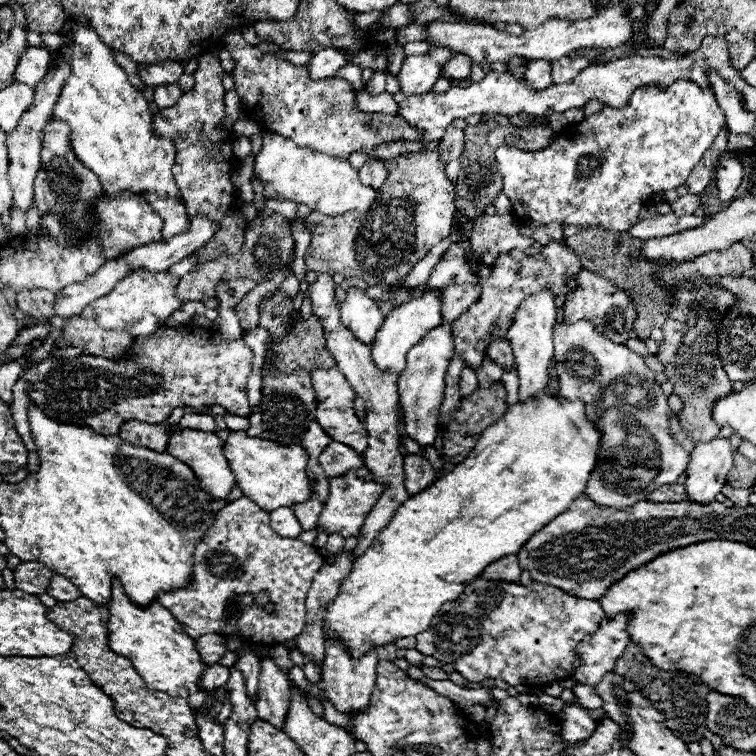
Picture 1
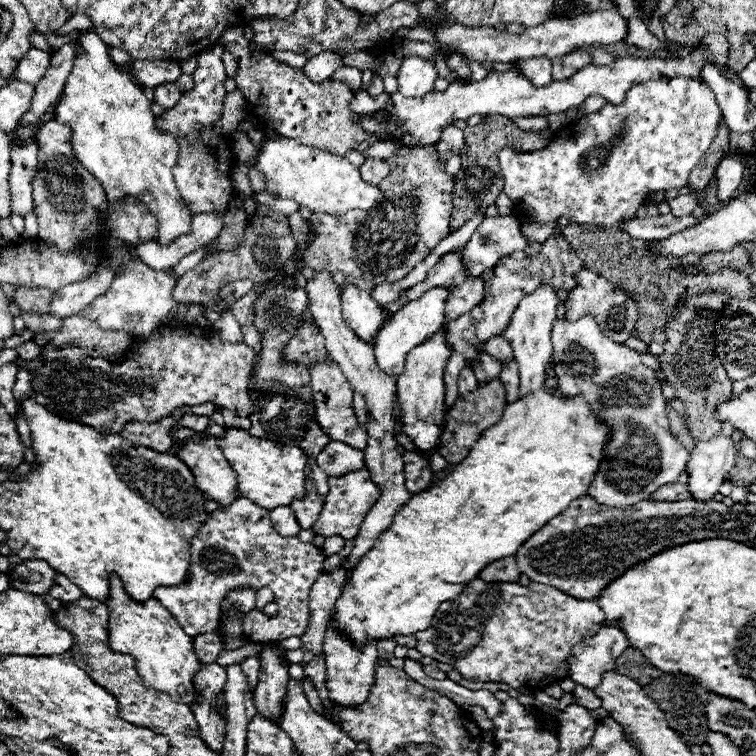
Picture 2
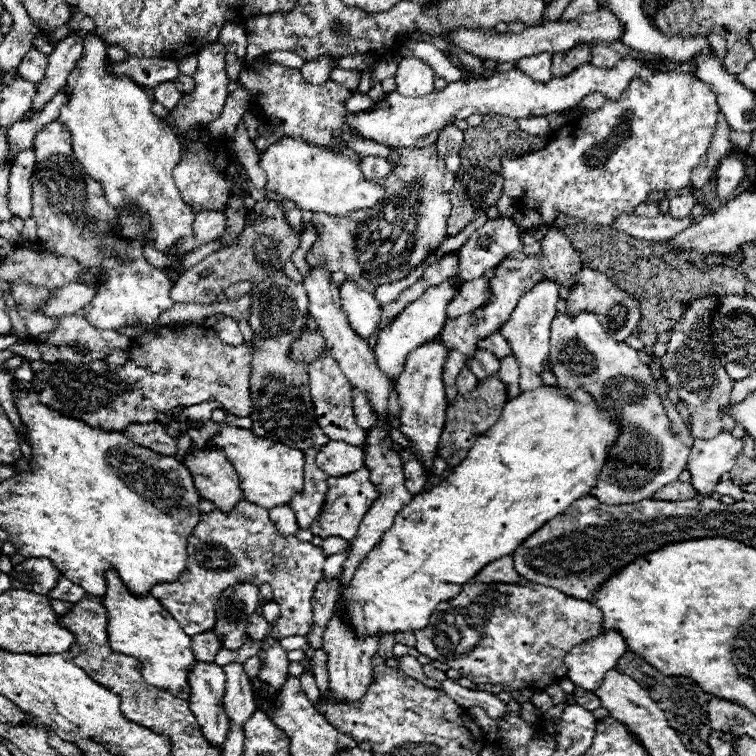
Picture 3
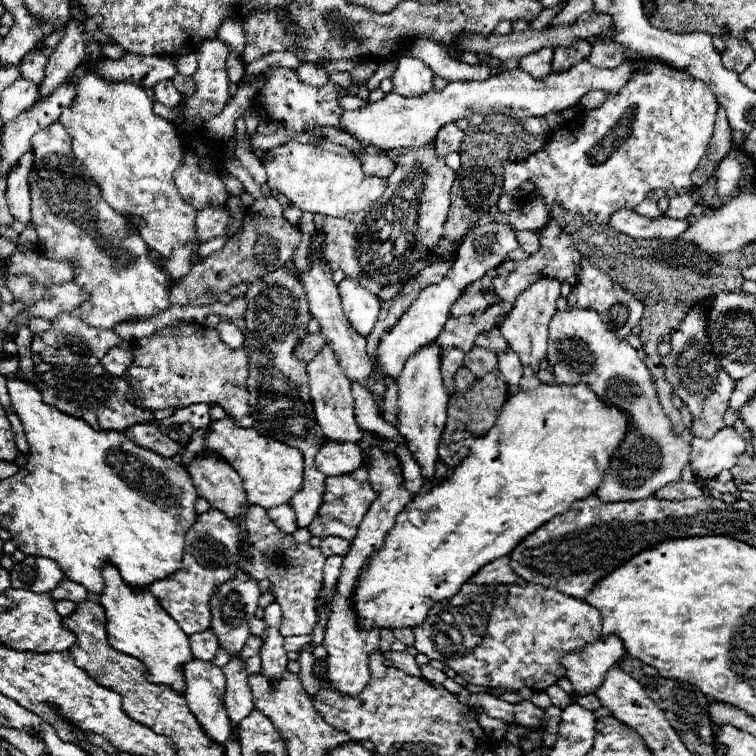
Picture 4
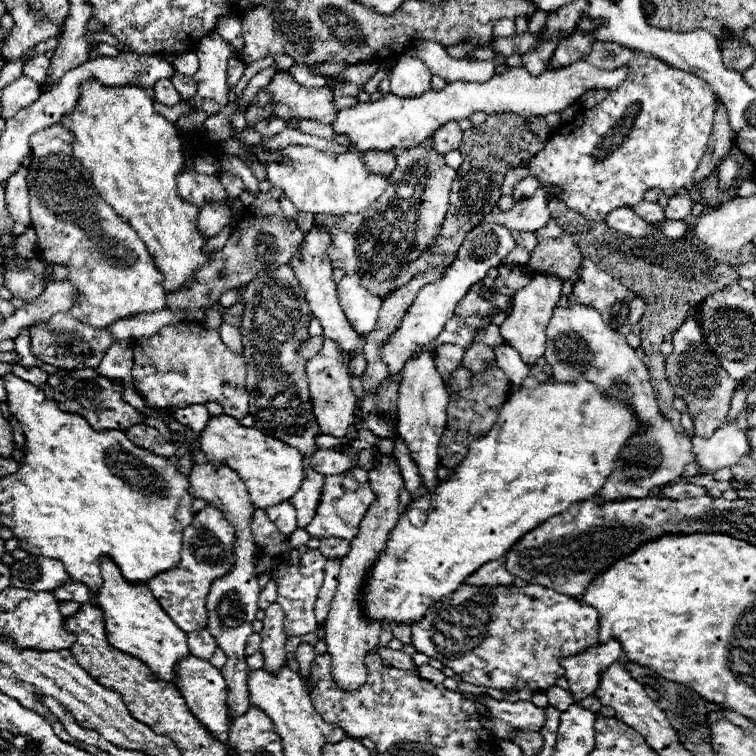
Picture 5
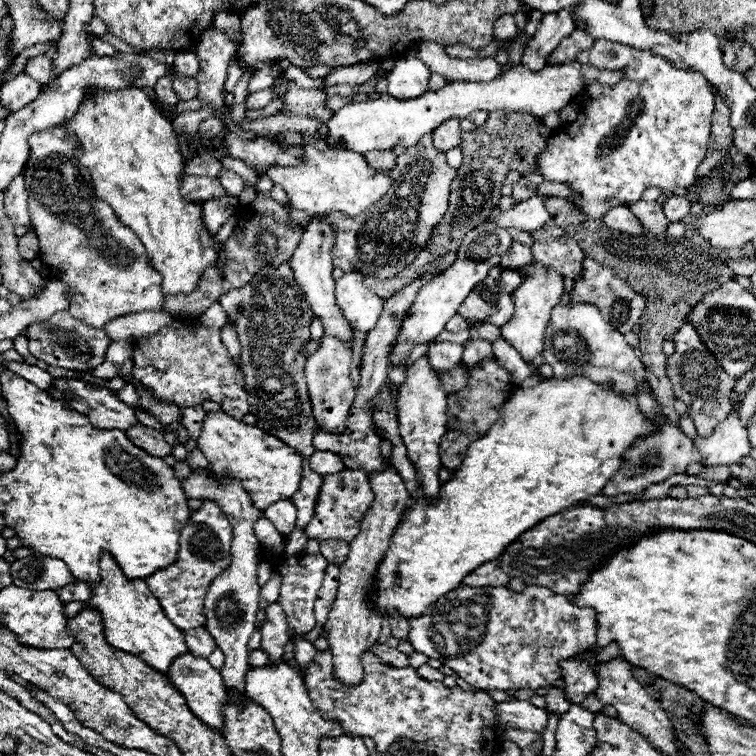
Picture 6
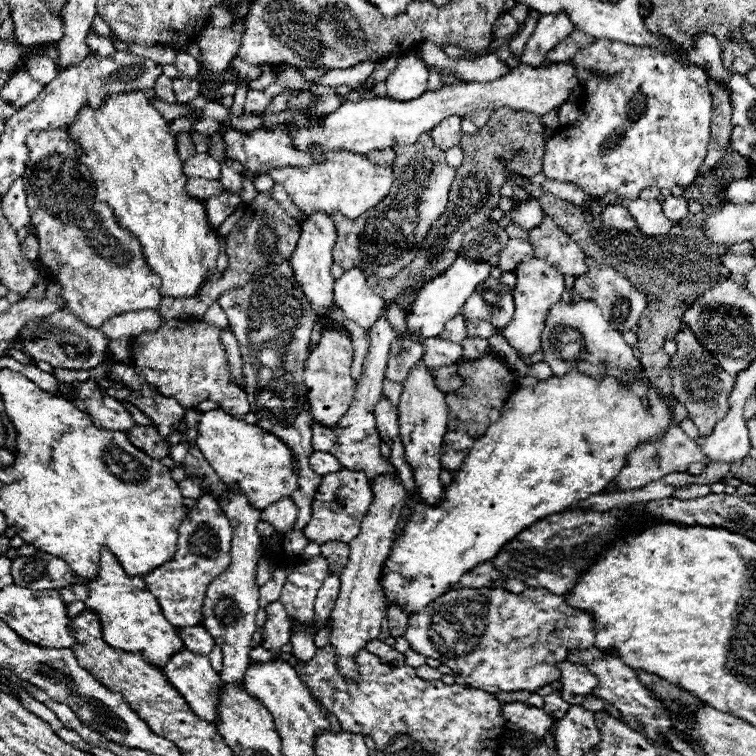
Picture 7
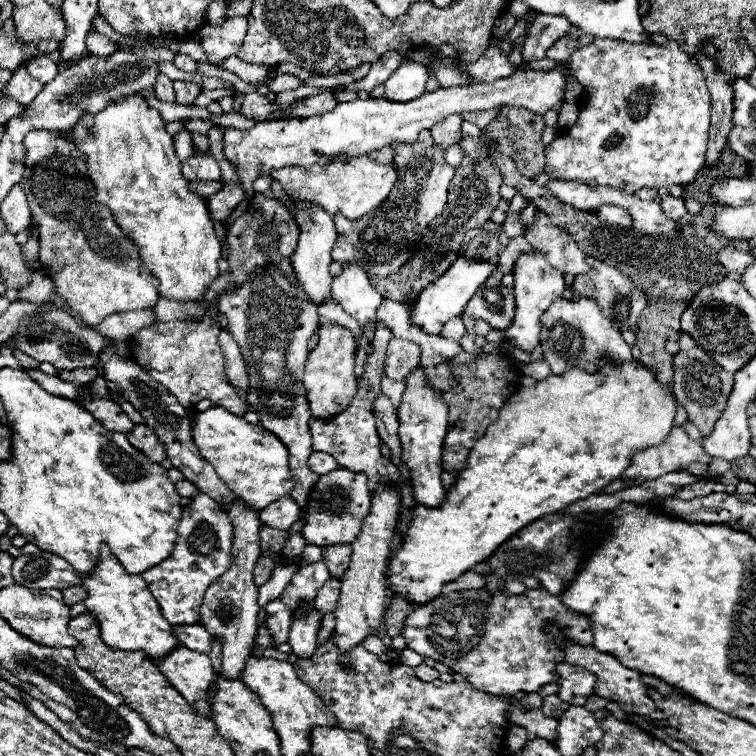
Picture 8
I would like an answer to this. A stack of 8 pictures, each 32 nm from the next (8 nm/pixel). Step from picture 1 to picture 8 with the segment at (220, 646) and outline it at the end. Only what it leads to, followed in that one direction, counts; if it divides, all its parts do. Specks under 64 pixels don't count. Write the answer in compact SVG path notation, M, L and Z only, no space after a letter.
M176 624L172 626L172 632L176 632L176 638L180 640L182 646L200 652L200 654L208 654L212 648L212 636L208 636L206 628L200 624Z

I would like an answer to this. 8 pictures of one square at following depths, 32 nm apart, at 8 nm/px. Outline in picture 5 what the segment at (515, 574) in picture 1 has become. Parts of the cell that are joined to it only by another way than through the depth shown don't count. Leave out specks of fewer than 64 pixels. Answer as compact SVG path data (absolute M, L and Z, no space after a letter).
M494 560L494 562L488 562L484 566L480 566L472 576L468 576L464 580L466 584L512 584L514 582L514 576L504 568L504 560Z

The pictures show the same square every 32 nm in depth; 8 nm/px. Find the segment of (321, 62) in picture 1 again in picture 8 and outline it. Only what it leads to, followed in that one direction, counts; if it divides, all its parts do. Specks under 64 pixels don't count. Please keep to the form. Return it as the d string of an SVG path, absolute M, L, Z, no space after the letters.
M278 76L272 84L270 84L270 90L274 92L284 92L284 90L294 90L300 86L300 80L294 78L294 76Z

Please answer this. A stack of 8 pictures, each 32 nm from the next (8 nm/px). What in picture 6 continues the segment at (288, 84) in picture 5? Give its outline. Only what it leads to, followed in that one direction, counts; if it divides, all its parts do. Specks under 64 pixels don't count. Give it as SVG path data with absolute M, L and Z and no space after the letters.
M282 84L280 86L280 96L284 96L286 104L282 112L292 112L292 114L302 114L308 118L316 118L320 122L326 122L334 112L324 110L324 100L326 94L320 90L304 90L296 88L294 84Z

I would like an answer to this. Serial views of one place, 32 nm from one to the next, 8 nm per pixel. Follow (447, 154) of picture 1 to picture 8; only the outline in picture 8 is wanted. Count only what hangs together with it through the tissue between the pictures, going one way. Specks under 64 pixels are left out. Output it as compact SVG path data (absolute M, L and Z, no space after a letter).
M448 116L440 124L432 126L430 134L432 134L432 138L434 138L436 144L440 144L442 148L450 148L452 144L458 144L460 138L462 138L460 124L462 124L460 116Z

